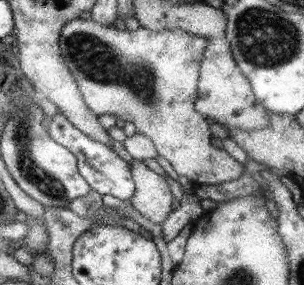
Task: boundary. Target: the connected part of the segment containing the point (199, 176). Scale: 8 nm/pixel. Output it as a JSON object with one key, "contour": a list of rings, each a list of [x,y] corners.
{"contour":[[[92,19],[69,20],[58,37],[58,46],[67,71],[71,74],[83,102],[95,116],[113,114],[115,118],[132,122],[136,132],[151,140],[156,154],[171,165],[179,177],[185,176],[196,187],[237,180],[243,164],[228,156],[209,133],[206,119],[195,111],[196,85],[203,65],[206,41],[181,30],[155,32],[139,26],[135,31],[117,30],[96,24]]]}

